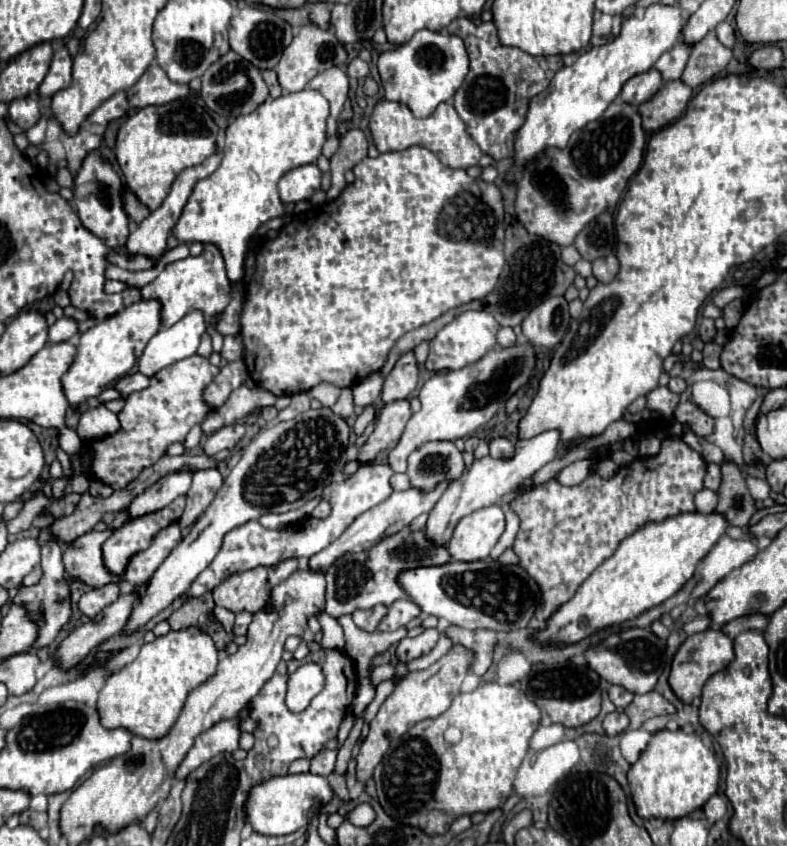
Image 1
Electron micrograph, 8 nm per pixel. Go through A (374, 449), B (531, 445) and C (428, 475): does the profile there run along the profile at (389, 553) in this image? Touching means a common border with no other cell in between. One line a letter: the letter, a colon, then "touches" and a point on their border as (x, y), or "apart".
A: apart
B: touches (431, 540)
C: apart

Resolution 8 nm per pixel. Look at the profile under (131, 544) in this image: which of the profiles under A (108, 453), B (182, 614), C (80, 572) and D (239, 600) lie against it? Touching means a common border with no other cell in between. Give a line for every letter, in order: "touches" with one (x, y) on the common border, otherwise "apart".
A: apart
B: apart
C: touches (101, 551)
D: apart

